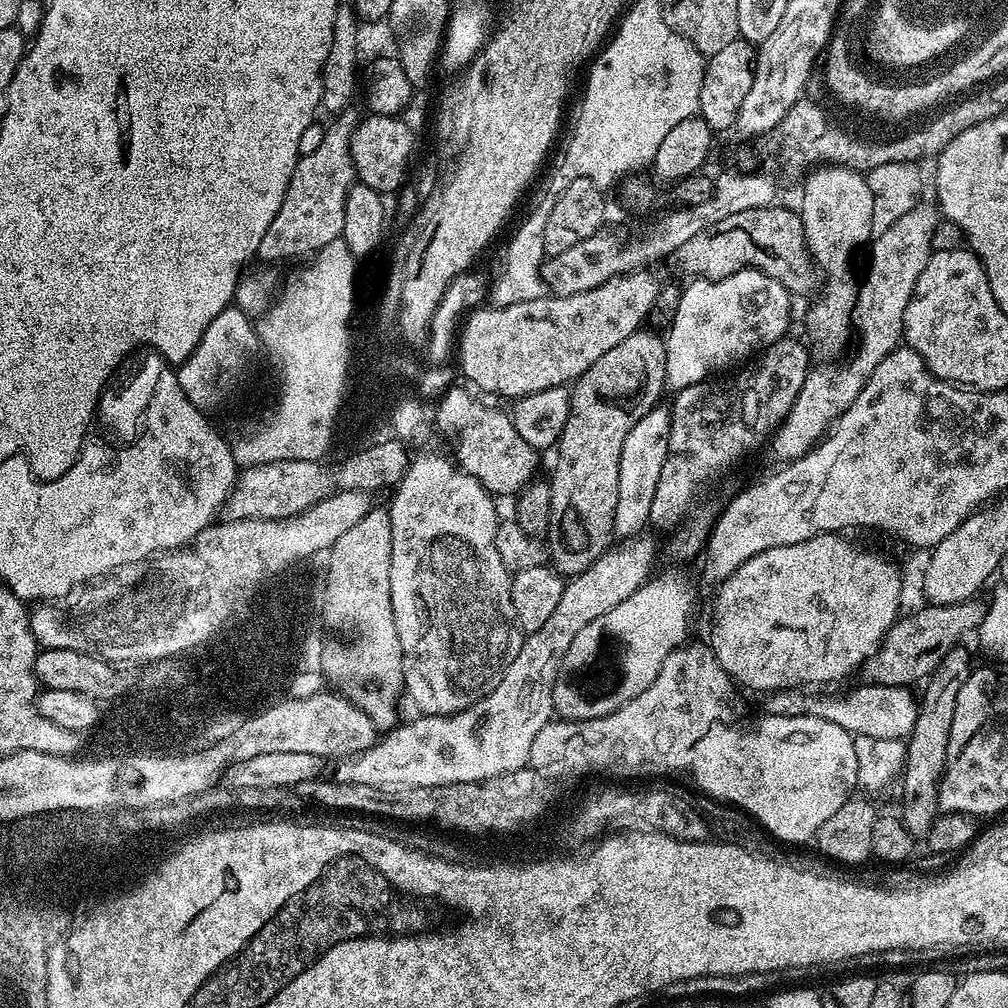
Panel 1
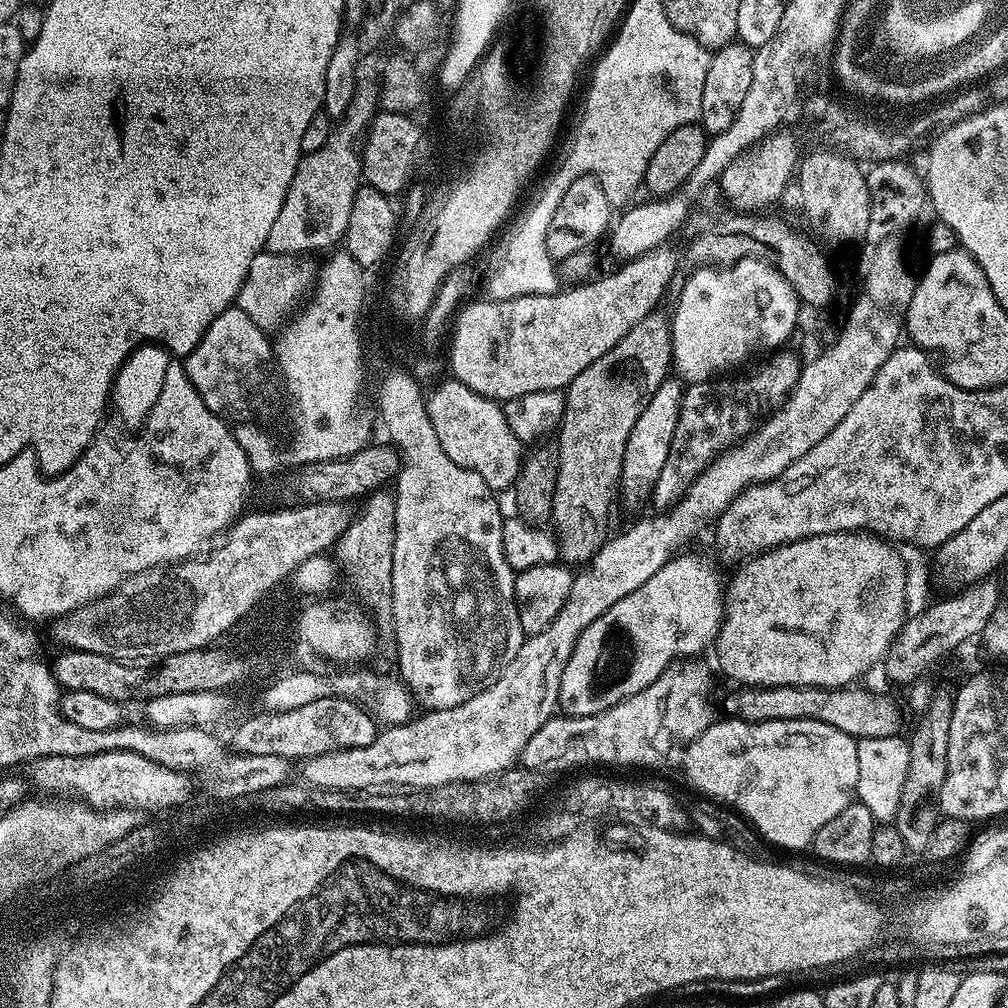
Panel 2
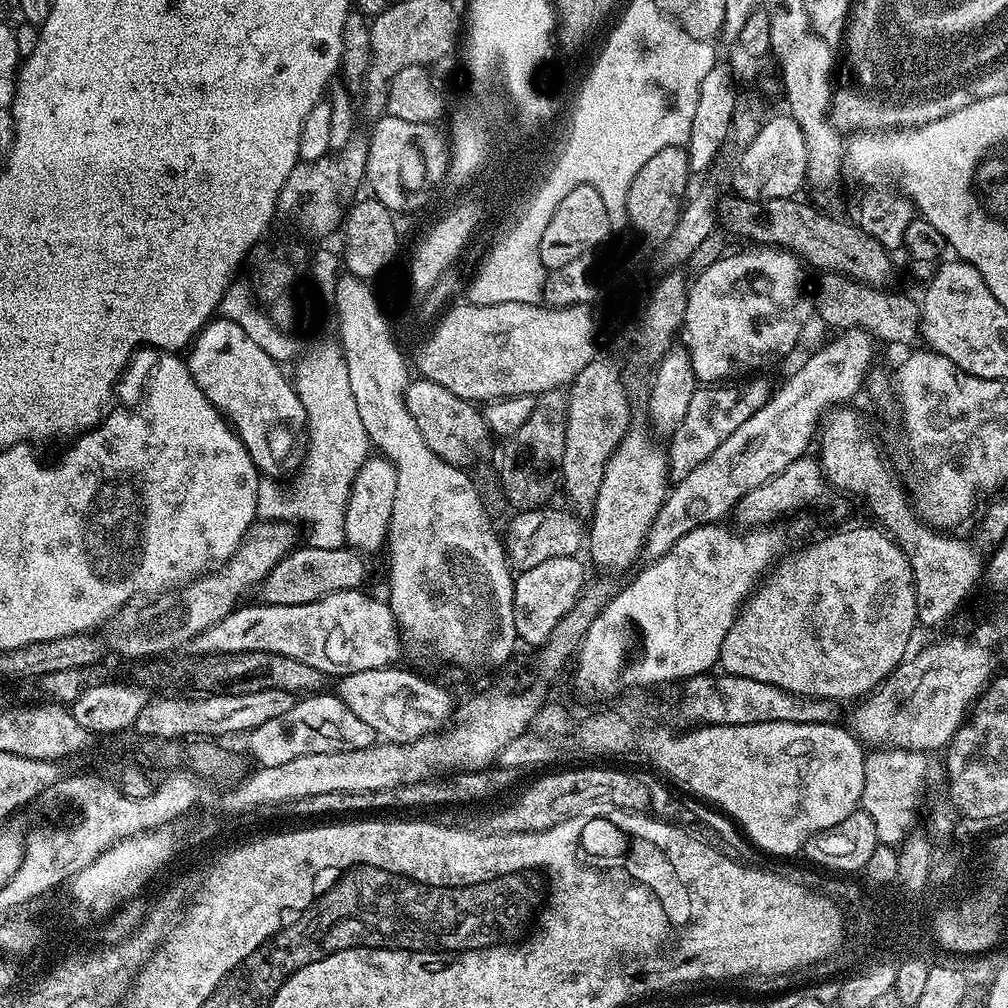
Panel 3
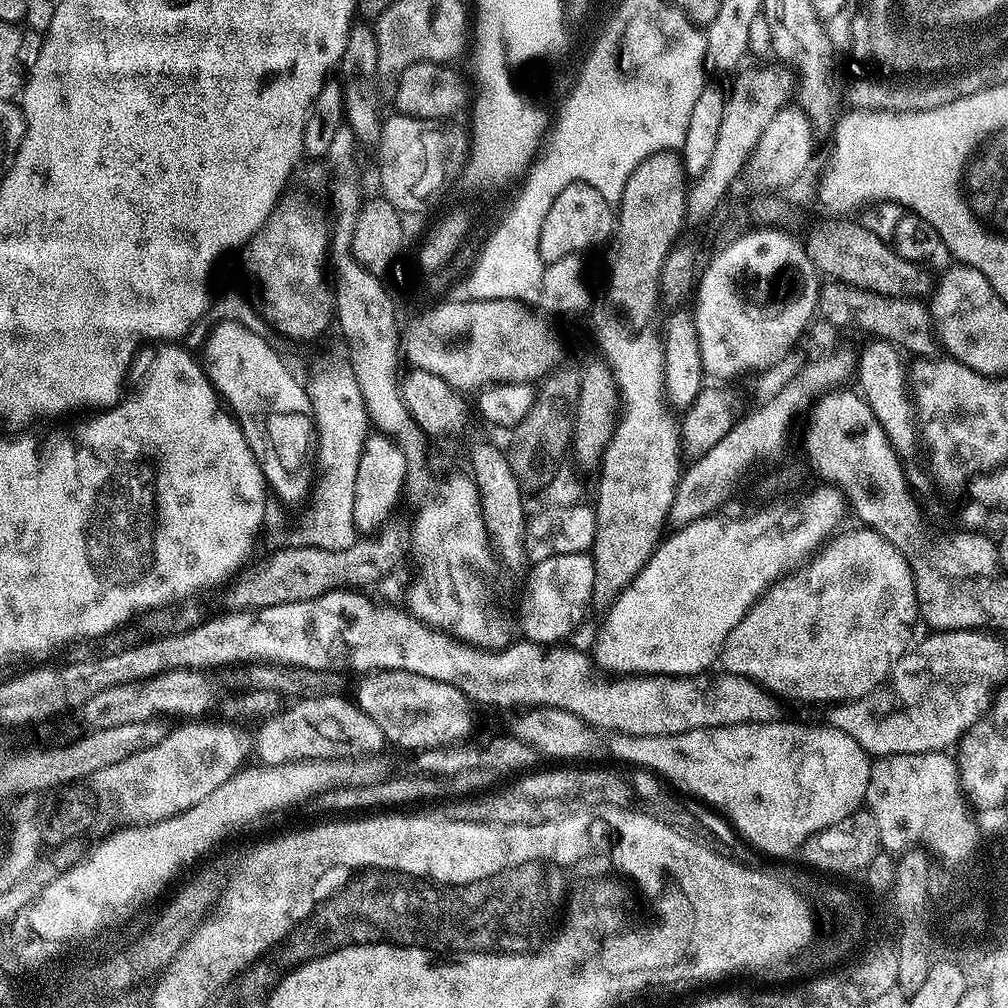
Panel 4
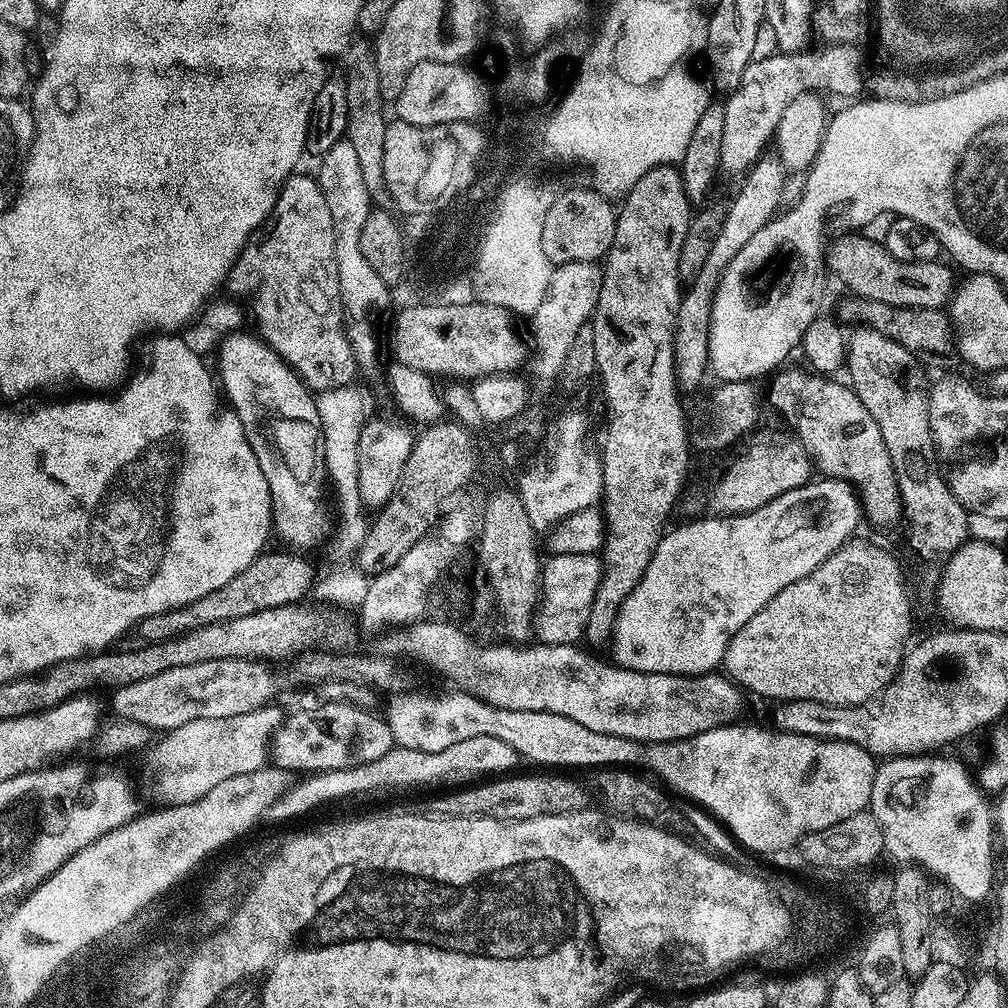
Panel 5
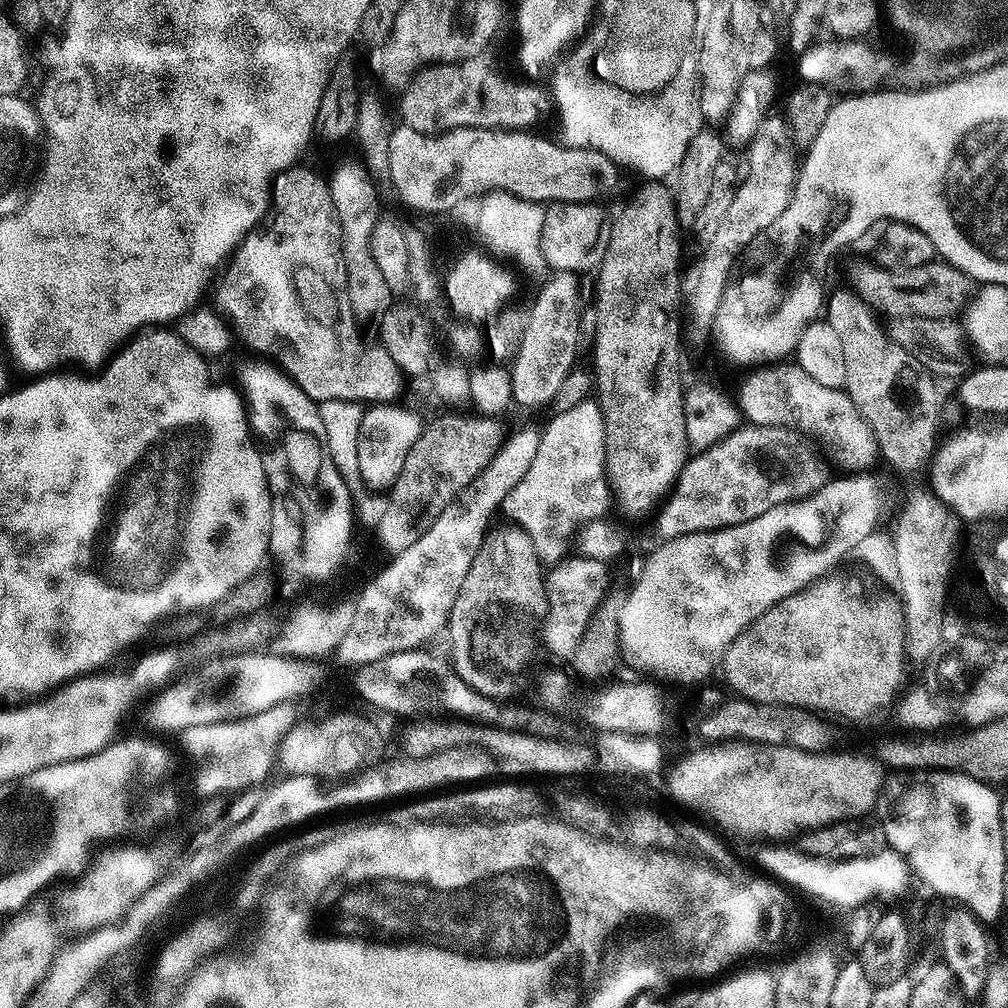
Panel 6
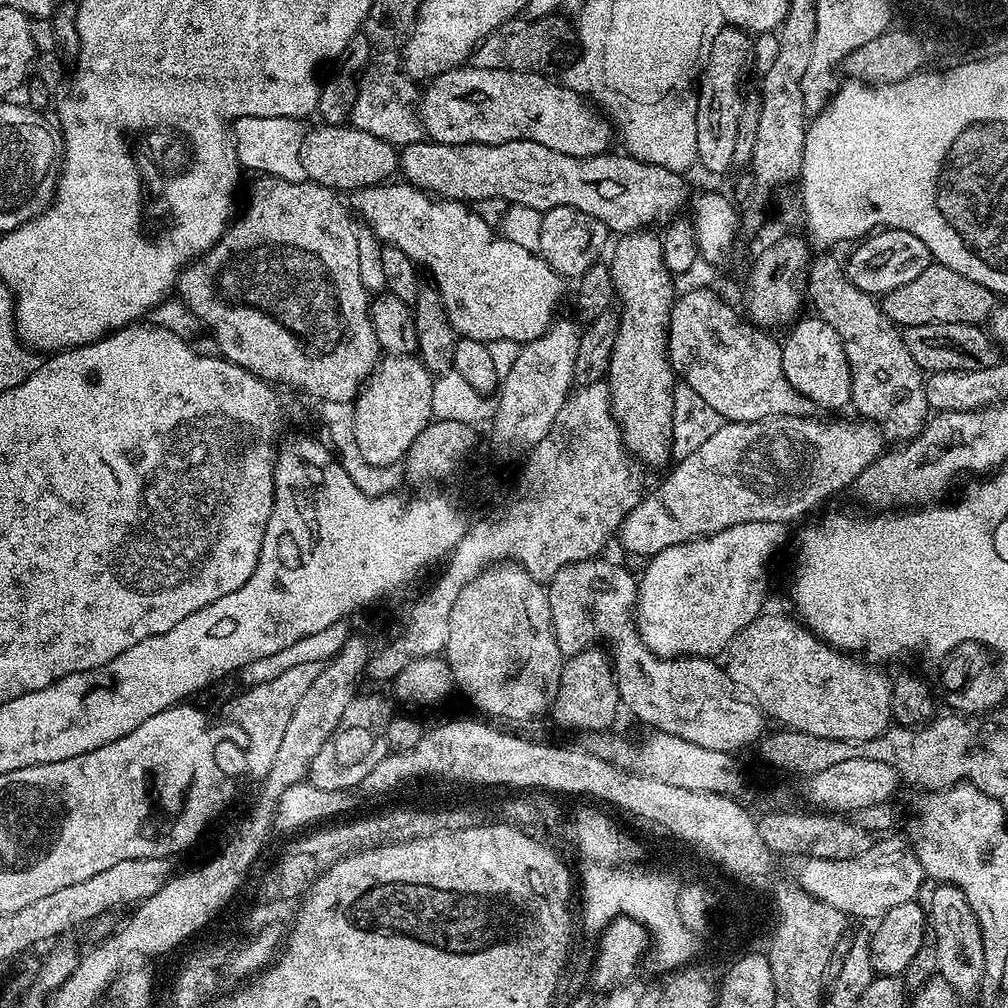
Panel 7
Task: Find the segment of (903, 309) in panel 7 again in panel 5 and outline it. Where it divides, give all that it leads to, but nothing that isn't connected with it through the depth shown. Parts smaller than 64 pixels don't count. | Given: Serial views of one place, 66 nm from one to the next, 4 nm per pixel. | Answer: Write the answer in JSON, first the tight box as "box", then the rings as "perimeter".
{"box":[826,234,958,310],"perimeter":[[[846,234],[840,239],[827,245],[826,268],[853,292],[853,297],[894,308],[940,310],[951,301],[958,287],[951,270],[936,260],[895,260],[883,243],[875,244],[864,234]]]}

